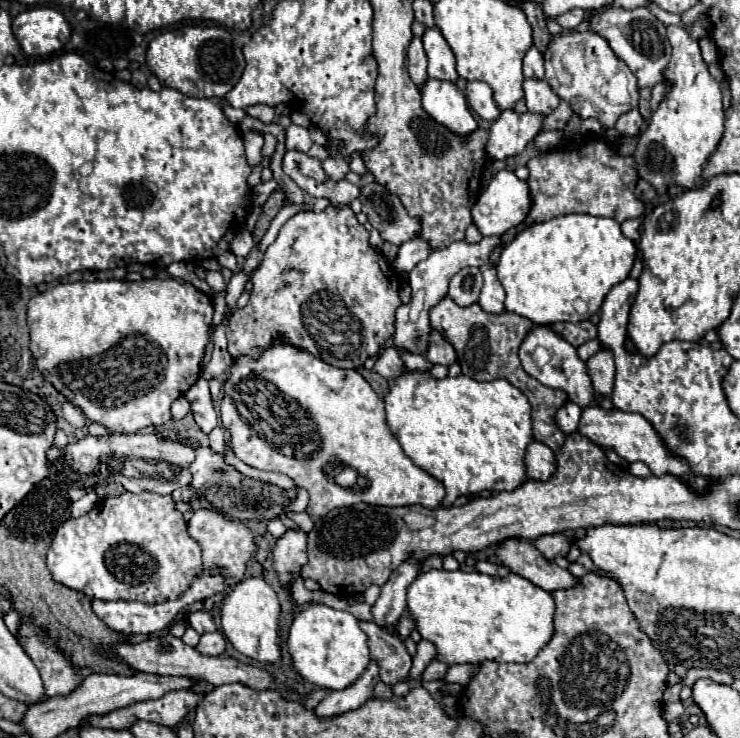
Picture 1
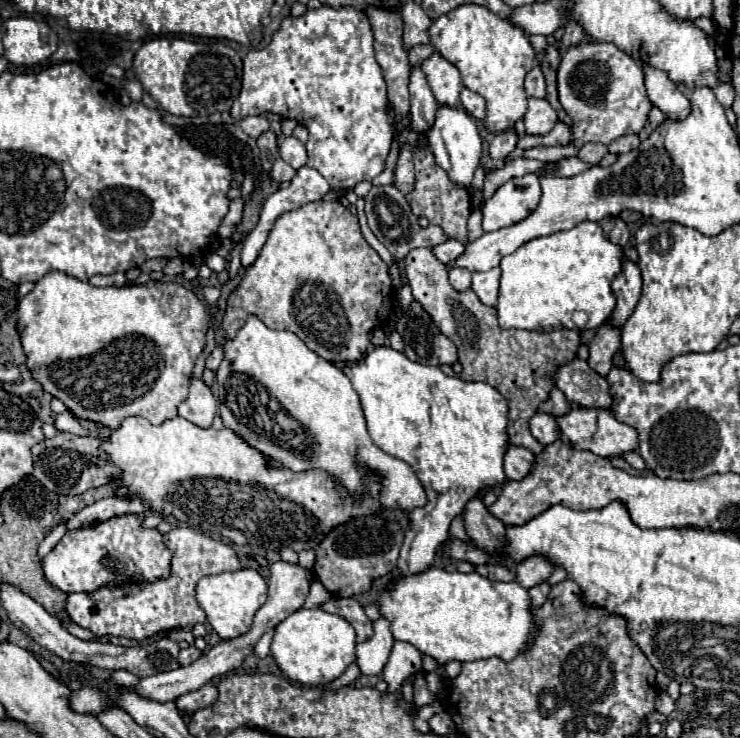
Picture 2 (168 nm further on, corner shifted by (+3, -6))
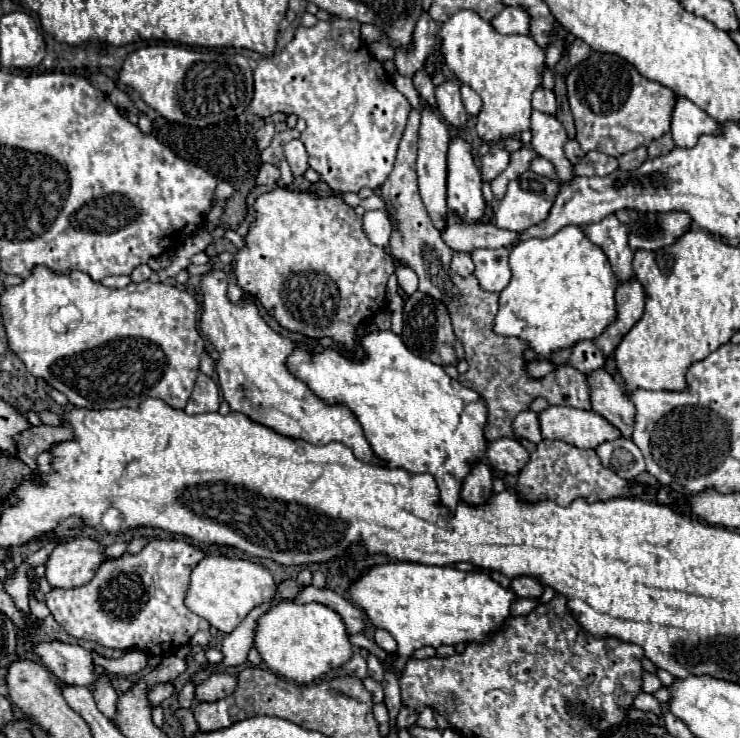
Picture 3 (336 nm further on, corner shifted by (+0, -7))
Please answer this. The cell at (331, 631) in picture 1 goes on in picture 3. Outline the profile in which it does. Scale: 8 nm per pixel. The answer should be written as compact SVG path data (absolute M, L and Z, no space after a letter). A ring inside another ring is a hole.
M286 599L272 605L256 621L254 647L274 673L300 685L320 679L322 675L346 663L352 655L348 631L342 627L342 619L338 619L334 611L320 603L300 605Z

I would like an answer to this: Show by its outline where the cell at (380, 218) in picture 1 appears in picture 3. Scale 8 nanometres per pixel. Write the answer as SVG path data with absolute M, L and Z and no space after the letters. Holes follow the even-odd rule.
M492 223L478 225L448 225L442 239L454 251L474 251L474 249L498 249L514 247L520 241L520 233L498 229Z

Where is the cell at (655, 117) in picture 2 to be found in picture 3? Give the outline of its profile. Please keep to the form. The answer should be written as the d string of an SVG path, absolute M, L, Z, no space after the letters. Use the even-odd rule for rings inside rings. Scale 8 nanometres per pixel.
M664 135L662 139L656 139L650 147L648 147L648 157L654 159L654 157L660 157L660 155L666 155L668 151L674 149L674 143L672 143L672 137L670 135Z

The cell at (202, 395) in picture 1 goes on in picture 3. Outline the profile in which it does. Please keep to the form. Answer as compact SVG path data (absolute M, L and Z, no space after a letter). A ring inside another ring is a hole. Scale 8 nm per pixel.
M200 373L184 411L188 415L210 413L210 411L218 411L218 405L220 405L220 391L218 391L216 383L208 375Z

